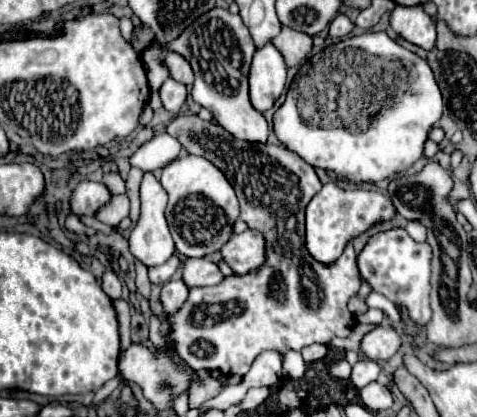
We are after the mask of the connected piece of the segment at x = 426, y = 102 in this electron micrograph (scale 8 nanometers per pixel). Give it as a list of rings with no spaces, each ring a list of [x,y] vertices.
[[[364,32],[360,36],[350,36],[350,38],[344,38],[328,48],[324,48],[322,52],[314,54],[300,70],[298,74],[294,76],[292,84],[290,84],[290,90],[286,94],[286,100],[284,104],[276,110],[274,114],[274,132],[278,136],[278,140],[294,154],[298,154],[304,162],[308,162],[310,166],[314,168],[322,168],[326,172],[336,172],[338,176],[342,176],[344,180],[348,182],[354,182],[354,184],[360,184],[360,182],[380,182],[380,180],[388,180],[392,176],[396,176],[398,172],[404,172],[408,170],[418,158],[422,158],[422,152],[424,152],[424,144],[428,140],[428,132],[432,130],[432,126],[440,120],[442,116],[442,110],[444,110],[444,100],[442,100],[442,94],[440,94],[440,88],[434,80],[434,74],[432,74],[432,68],[428,66],[426,60],[422,60],[420,56],[416,56],[414,52],[402,48],[400,44],[396,44],[392,38],[388,38],[386,32]]]

